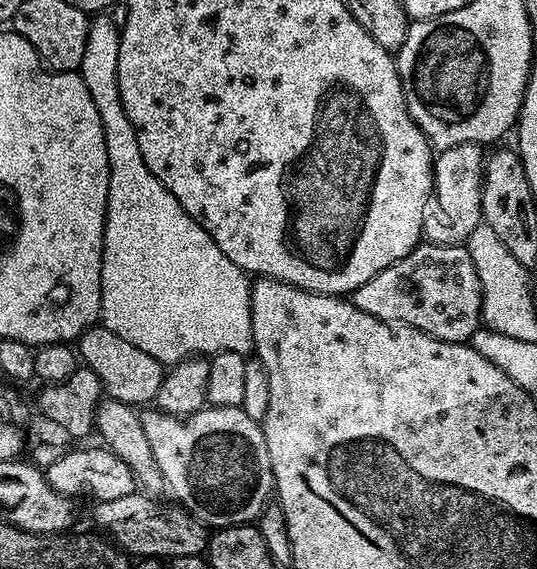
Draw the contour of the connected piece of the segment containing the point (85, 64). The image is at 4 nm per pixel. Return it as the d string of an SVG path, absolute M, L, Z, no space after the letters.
M93 18L88 24L86 53L82 53L78 68L82 81L86 81L86 89L90 89L90 97L94 97L94 109L100 114L108 154L108 210L104 212L104 264L100 274L103 326L165 365L175 365L189 357L213 357L222 351L244 355L253 350L249 276L214 245L210 233L206 233L206 229L178 205L158 177L146 169L134 125L130 125L130 117L126 117L118 89L119 44L120 27L111 18Z

